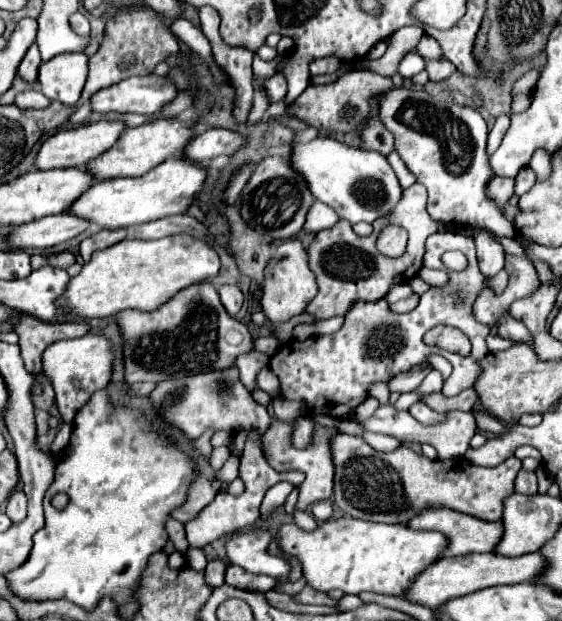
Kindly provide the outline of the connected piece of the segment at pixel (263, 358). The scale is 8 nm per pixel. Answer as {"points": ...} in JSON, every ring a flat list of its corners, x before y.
{"points":[[249,352,249,354,243,354,235,364,239,368,239,374,241,374,241,382,253,392,255,388,255,376,261,368,265,368,269,362,269,356,267,354,261,354,261,352]]}

